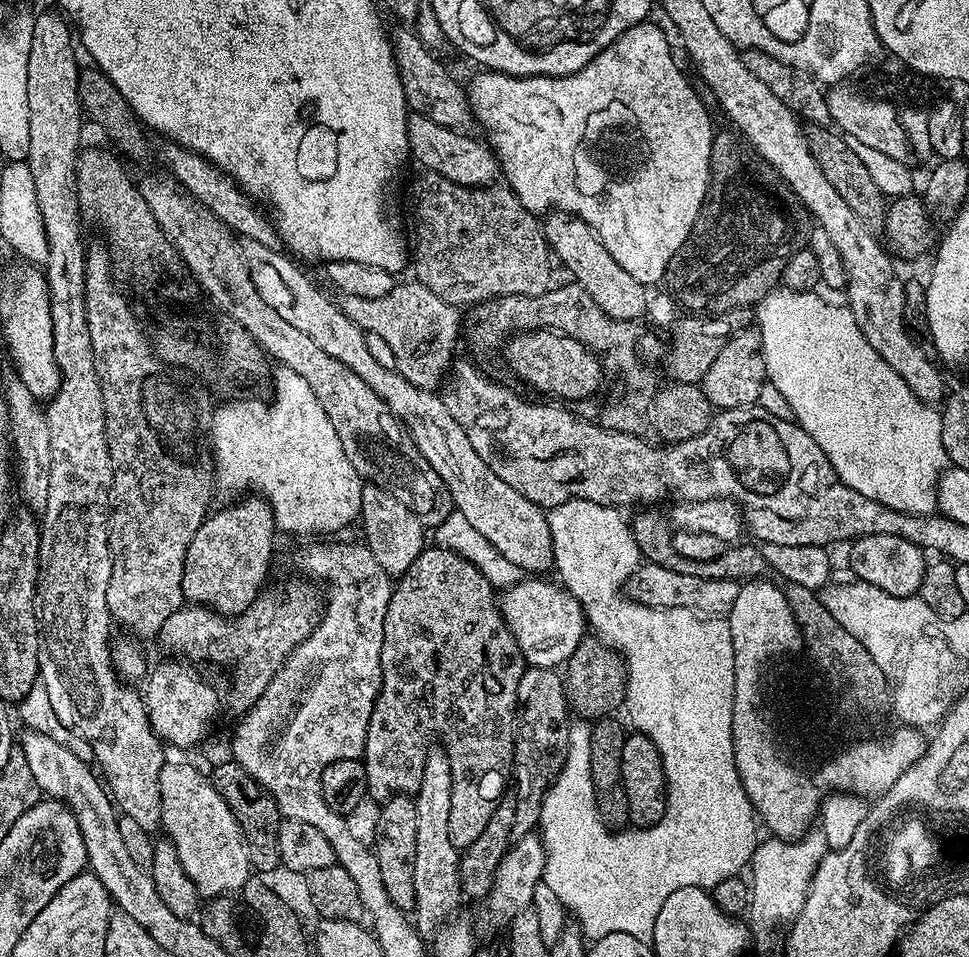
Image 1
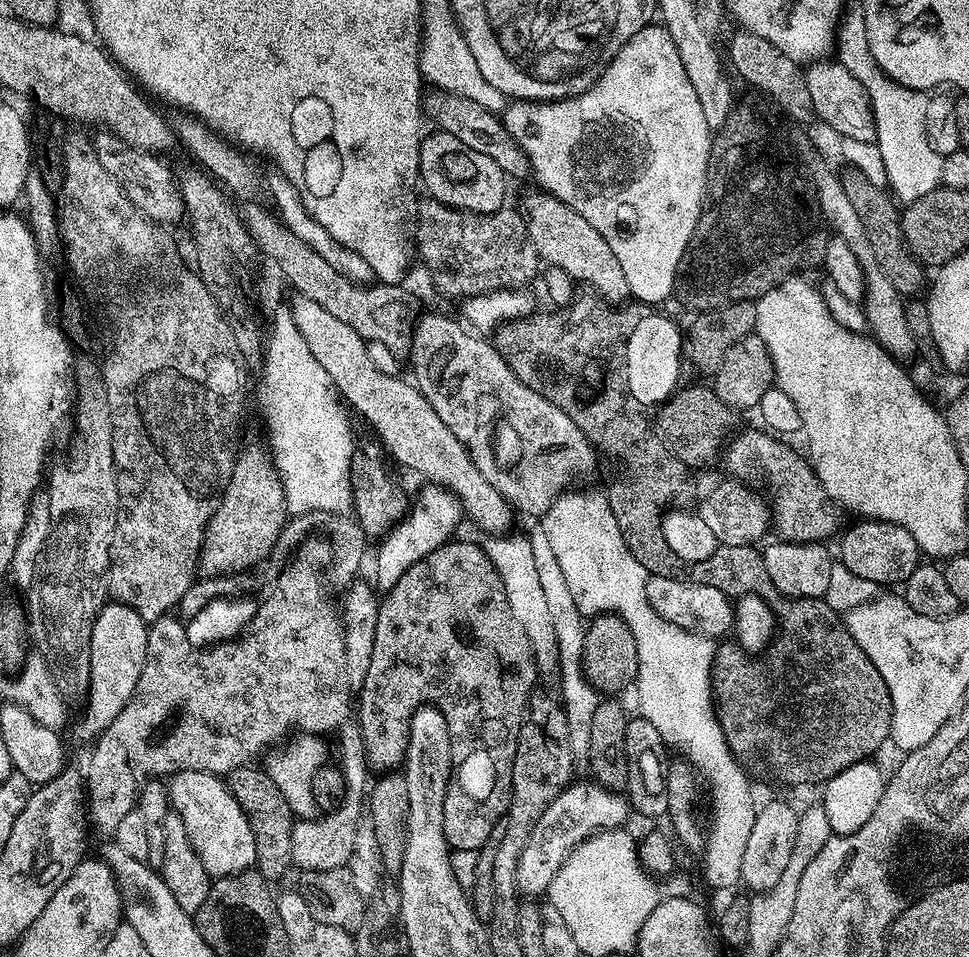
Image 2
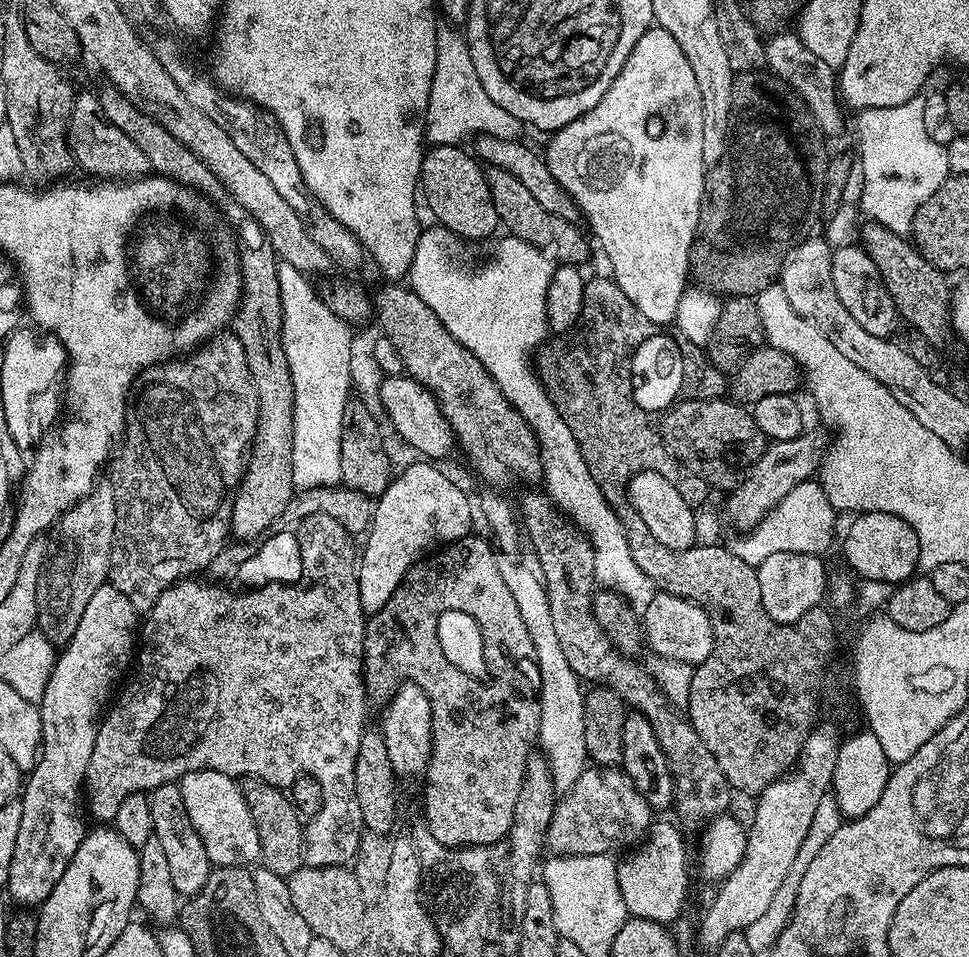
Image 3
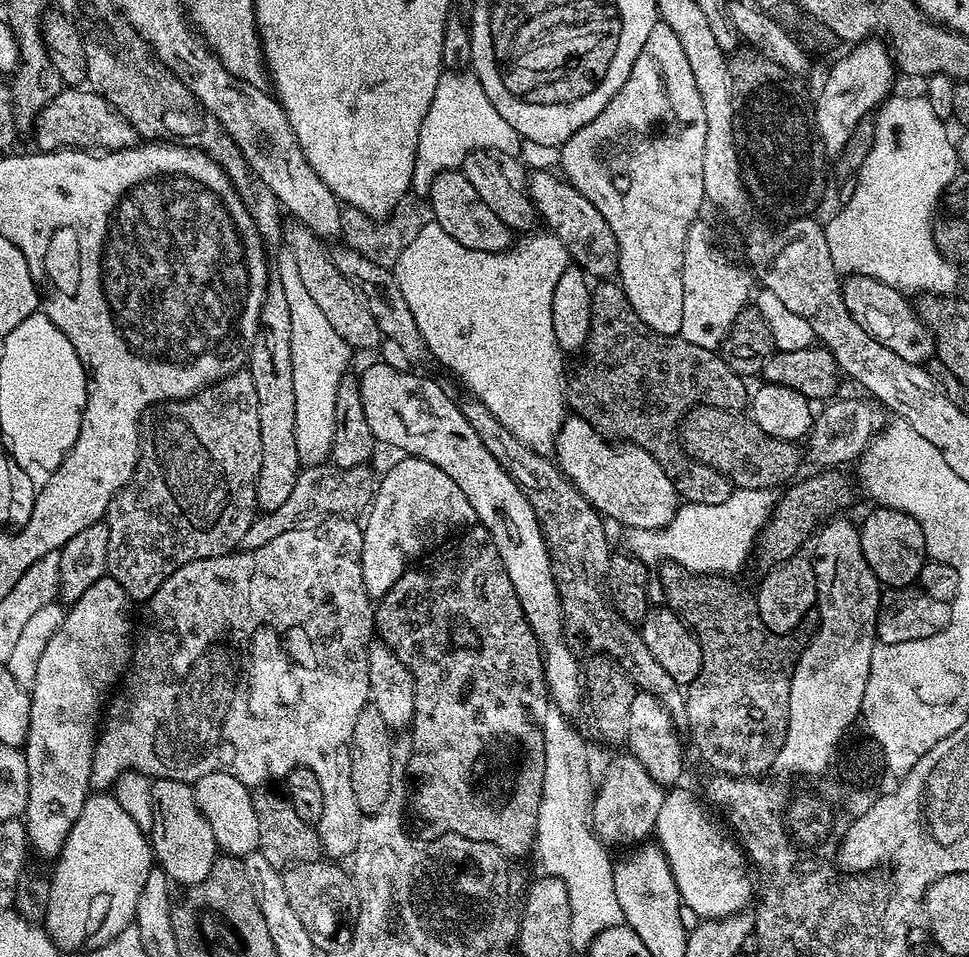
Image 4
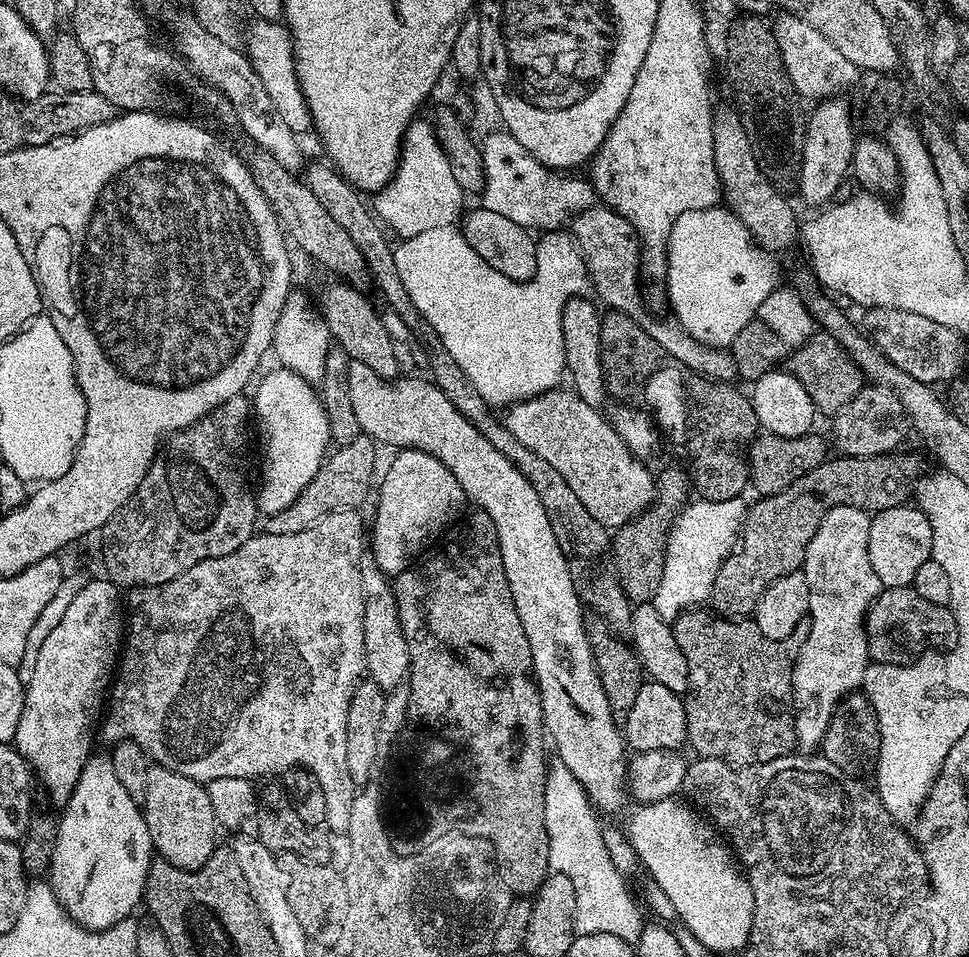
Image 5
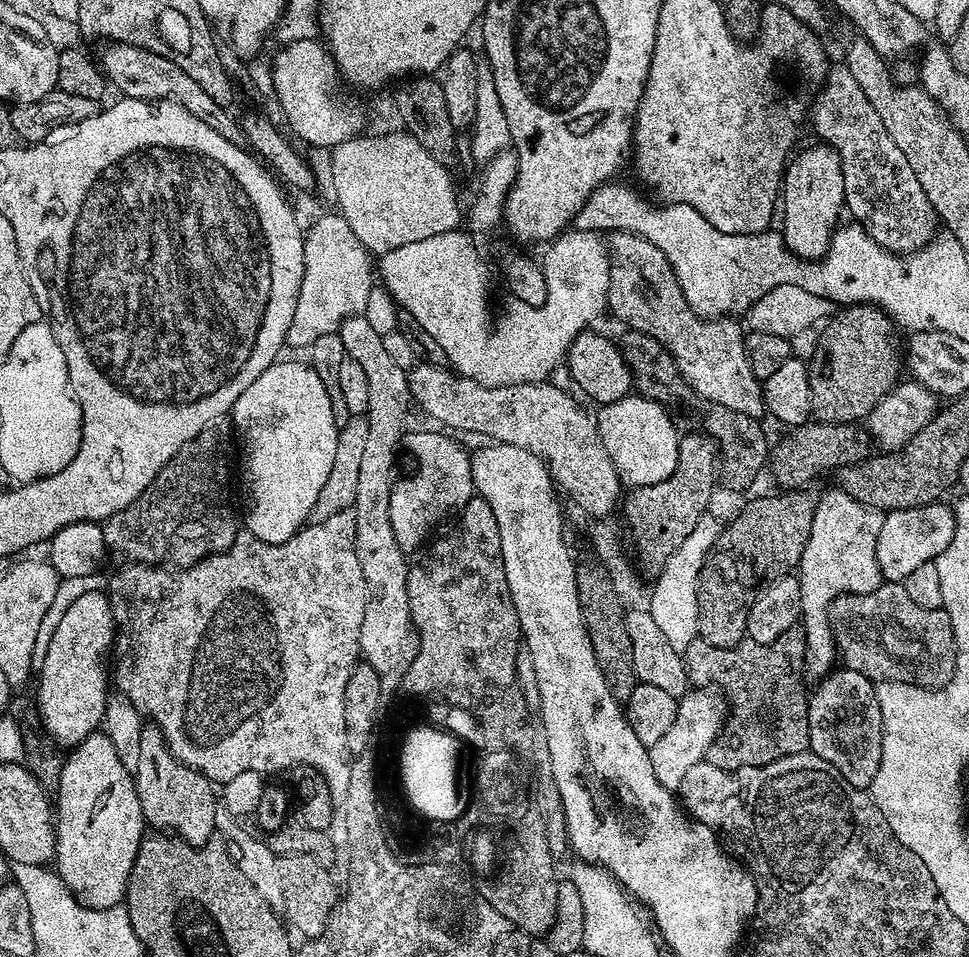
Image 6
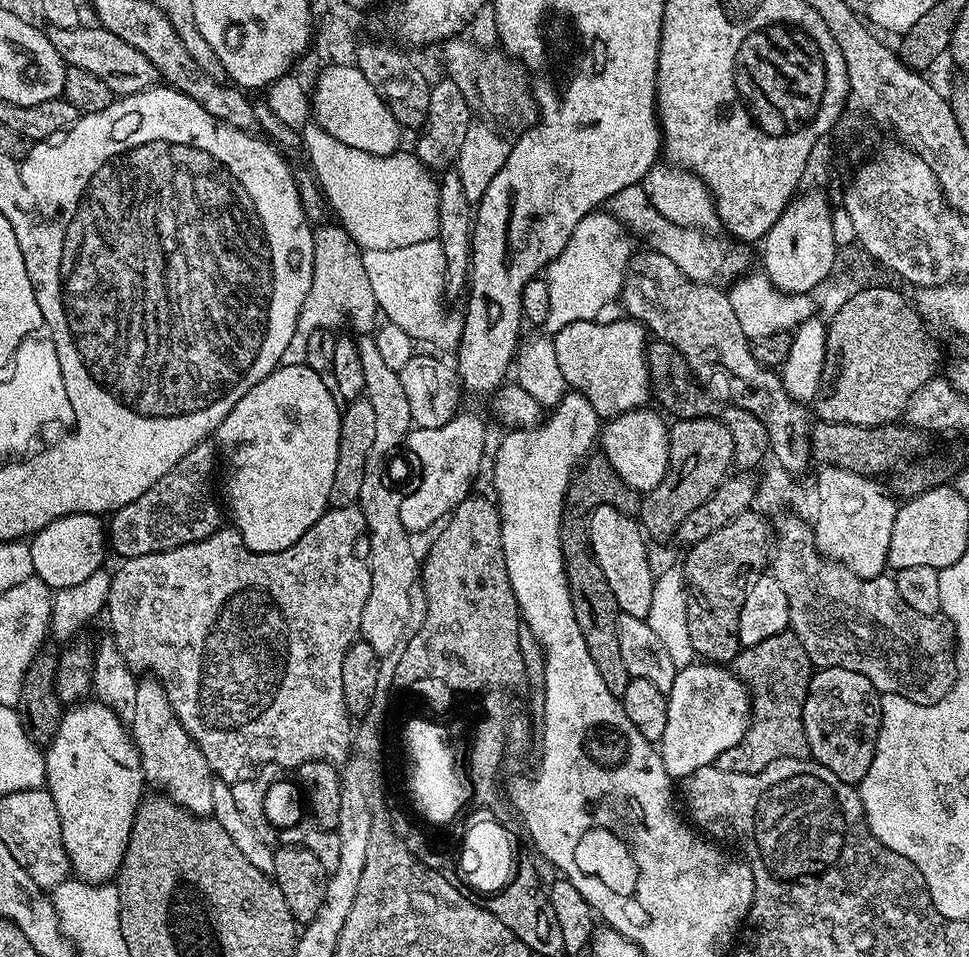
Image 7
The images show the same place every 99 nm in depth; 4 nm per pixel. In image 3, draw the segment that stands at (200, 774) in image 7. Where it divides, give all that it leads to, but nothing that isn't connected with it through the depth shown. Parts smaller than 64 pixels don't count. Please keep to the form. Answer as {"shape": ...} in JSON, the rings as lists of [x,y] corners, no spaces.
{"shape":[[[179,783],[163,784],[151,789],[148,796],[150,814],[154,814],[153,836],[162,842],[167,861],[170,862],[170,875],[173,878],[174,890],[180,898],[197,896],[206,886],[208,875],[214,865],[206,858],[206,846],[202,846],[202,838],[198,838],[198,830],[194,830],[194,822],[190,822],[190,814],[186,814],[186,802],[182,802],[182,790]]]}

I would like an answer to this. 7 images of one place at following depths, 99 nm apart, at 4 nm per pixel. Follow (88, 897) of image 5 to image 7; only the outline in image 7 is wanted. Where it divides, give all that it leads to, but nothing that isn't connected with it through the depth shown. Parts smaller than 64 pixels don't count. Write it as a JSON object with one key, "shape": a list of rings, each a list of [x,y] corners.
{"shape":[[[80,702],[63,713],[60,717],[60,725],[54,734],[51,744],[47,745],[44,752],[44,775],[46,777],[46,787],[48,793],[54,798],[54,806],[58,806],[58,818],[62,822],[62,842],[66,846],[68,855],[68,867],[74,873],[75,879],[85,880],[87,884],[102,884],[111,881],[120,871],[120,863],[126,854],[126,846],[130,842],[130,830],[134,822],[134,814],[138,810],[142,797],[146,792],[144,775],[142,774],[142,762],[136,749],[136,743],[133,742],[129,729],[125,721],[119,720],[116,712],[112,708],[106,707],[99,702]]]}

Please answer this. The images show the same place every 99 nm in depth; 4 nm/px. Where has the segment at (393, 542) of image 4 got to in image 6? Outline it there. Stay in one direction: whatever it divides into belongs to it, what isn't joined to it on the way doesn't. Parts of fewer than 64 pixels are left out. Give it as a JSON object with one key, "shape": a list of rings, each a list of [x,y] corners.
{"shape":[[[405,431],[402,437],[403,451],[408,451],[412,459],[412,473],[395,481],[390,494],[390,526],[394,526],[394,538],[398,538],[398,546],[405,554],[412,551],[431,534],[448,515],[459,513],[466,506],[466,502],[474,495],[472,487],[472,457],[469,449],[464,449],[456,440],[451,440],[443,431],[440,432],[412,432]]]}

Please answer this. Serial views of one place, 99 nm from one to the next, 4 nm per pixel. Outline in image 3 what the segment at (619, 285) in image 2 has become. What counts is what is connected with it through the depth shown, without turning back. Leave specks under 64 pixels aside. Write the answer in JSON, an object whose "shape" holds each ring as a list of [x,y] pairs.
{"shape":[[[489,167],[486,173],[499,223],[504,228],[508,227],[507,231],[511,235],[534,245],[560,264],[584,266],[588,260],[588,244],[573,221],[558,218],[558,214],[550,214],[550,210],[542,210],[542,206],[538,206],[538,198],[534,198],[534,194],[530,194],[530,190],[526,190],[526,186],[514,178],[514,174],[493,167]]]}

